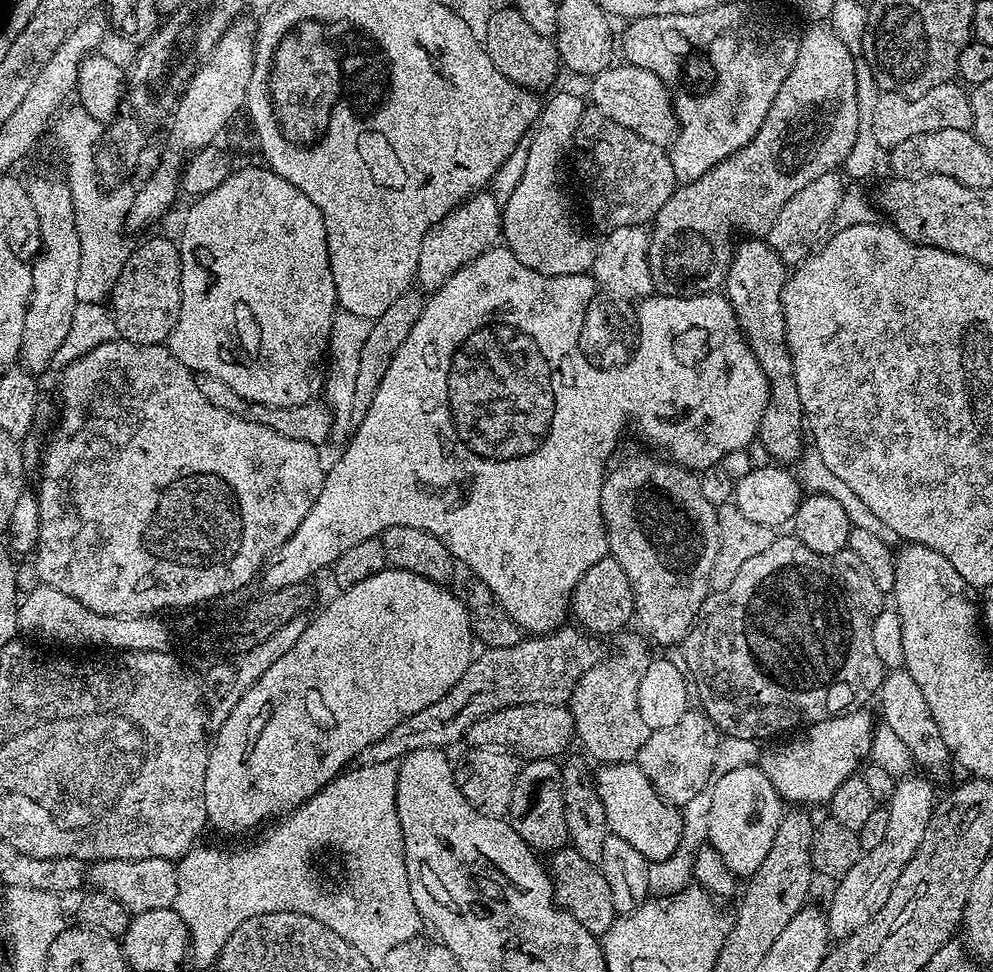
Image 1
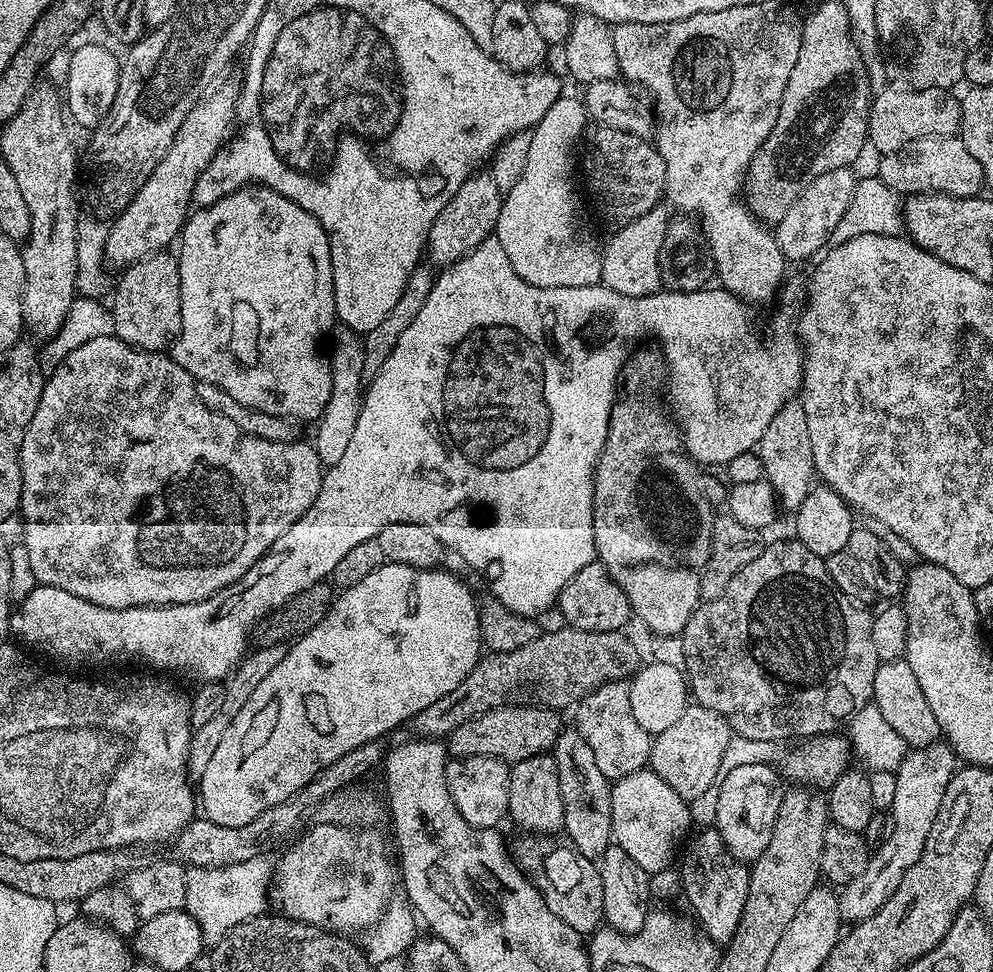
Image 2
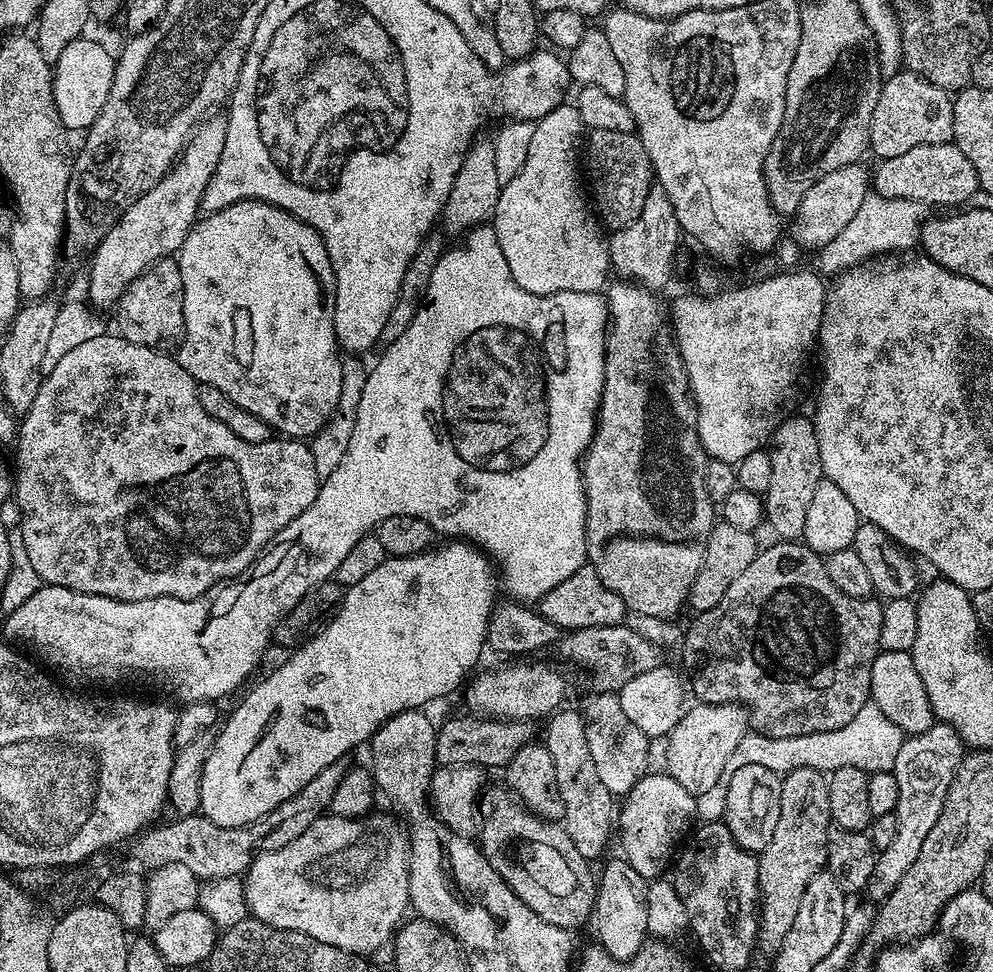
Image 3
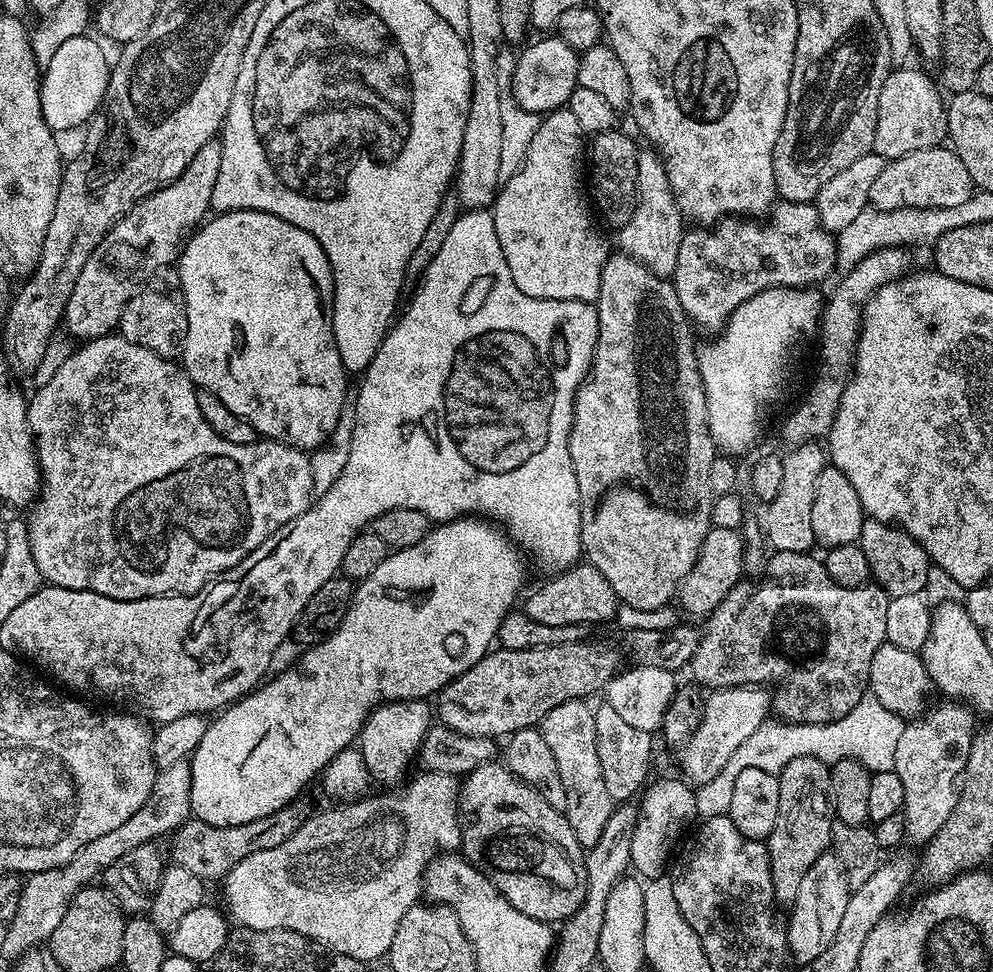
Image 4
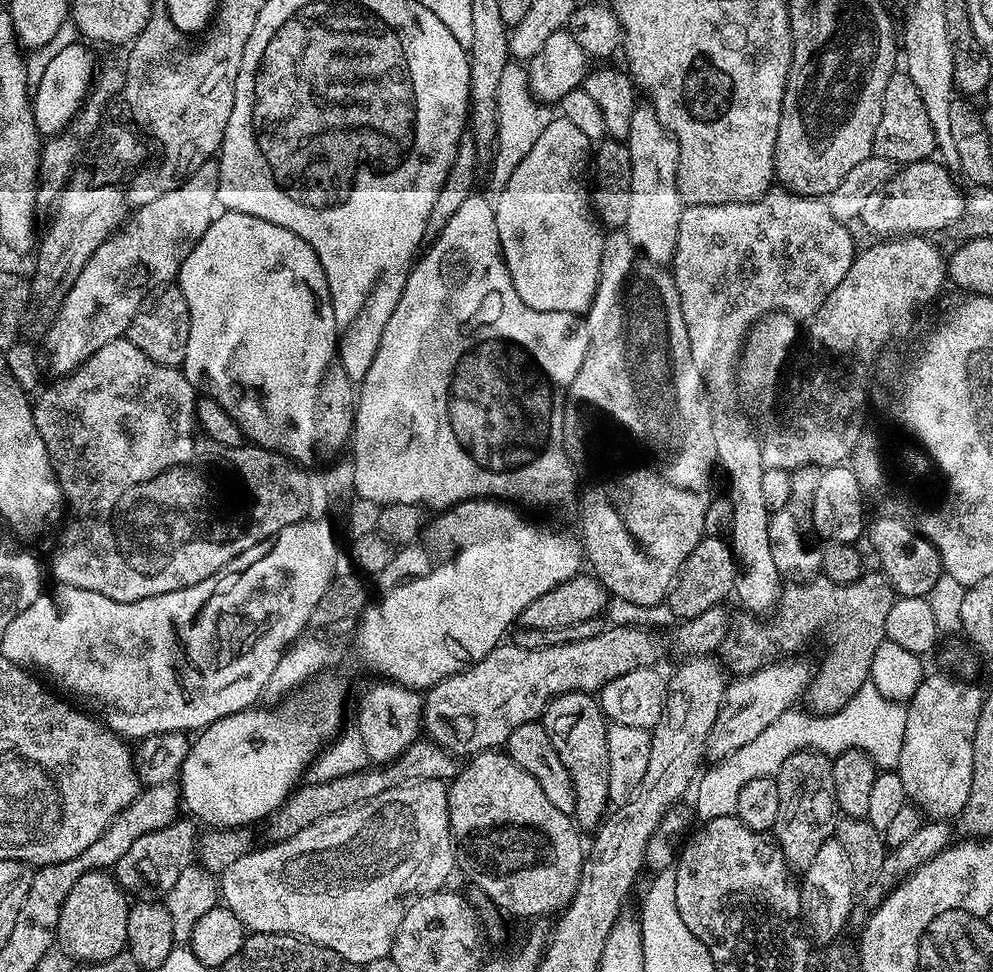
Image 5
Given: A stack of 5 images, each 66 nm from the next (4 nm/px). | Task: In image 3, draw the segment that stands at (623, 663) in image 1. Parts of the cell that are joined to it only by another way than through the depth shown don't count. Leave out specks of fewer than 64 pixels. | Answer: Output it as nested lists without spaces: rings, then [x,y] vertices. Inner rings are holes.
[[[601,692],[593,697],[593,700],[582,708],[586,742],[590,746],[590,758],[594,758],[594,766],[598,770],[598,778],[602,781],[602,786],[610,790],[612,797],[623,798],[649,771],[650,737],[642,734],[642,730],[638,730],[638,726],[634,726],[634,722],[626,718],[619,695]]]

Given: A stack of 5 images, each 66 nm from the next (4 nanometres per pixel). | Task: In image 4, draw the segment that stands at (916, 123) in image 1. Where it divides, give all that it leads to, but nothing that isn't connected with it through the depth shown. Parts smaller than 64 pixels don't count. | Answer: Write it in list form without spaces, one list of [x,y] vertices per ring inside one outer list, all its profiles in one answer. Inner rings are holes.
[[[893,67],[886,82],[882,82],[882,94],[878,98],[878,126],[874,126],[872,151],[883,156],[885,161],[897,160],[916,150],[943,145],[948,135],[948,113],[945,101],[940,101],[941,89],[932,85],[926,73],[912,67]]]

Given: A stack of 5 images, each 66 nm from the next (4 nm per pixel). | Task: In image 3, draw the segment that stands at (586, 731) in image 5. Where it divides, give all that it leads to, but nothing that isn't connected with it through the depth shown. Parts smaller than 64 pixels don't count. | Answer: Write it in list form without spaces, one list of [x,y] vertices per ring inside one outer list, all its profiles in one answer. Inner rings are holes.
[[[557,710],[547,717],[548,729],[542,736],[542,742],[550,750],[550,758],[554,758],[554,774],[558,778],[558,794],[562,794],[564,814],[562,823],[566,834],[570,834],[570,842],[589,862],[603,854],[608,846],[608,839],[614,836],[614,797],[598,778],[598,770],[594,766],[594,758],[590,758],[590,746],[586,742],[586,726],[584,717],[579,711],[564,712]]]

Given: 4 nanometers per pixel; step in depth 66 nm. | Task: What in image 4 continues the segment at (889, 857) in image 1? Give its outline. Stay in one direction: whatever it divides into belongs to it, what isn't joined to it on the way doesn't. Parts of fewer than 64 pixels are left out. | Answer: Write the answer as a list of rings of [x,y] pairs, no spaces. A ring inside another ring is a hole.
[[[940,702],[937,708],[929,707],[923,714],[909,719],[902,730],[902,738],[898,738],[898,751],[894,754],[894,771],[898,778],[902,778],[902,791],[906,794],[904,799],[904,832],[918,846],[924,846],[932,839],[938,830],[950,818],[956,805],[958,795],[958,781],[961,779],[966,758],[970,754],[974,727],[972,719],[974,713],[971,708],[960,702]]]

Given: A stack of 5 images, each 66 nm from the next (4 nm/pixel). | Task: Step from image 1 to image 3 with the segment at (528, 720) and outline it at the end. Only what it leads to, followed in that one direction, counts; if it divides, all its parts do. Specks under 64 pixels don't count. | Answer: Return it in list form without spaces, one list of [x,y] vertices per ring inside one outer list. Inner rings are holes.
[[[471,714],[462,717],[456,716],[453,720],[442,723],[436,729],[436,762],[437,765],[443,766],[462,766],[463,764],[477,764],[480,768],[491,770],[503,769],[510,762],[510,758],[514,758],[514,754],[518,754],[518,750],[522,750],[522,746],[533,743],[532,736],[533,725],[526,720],[494,720],[491,718],[477,718]]]

